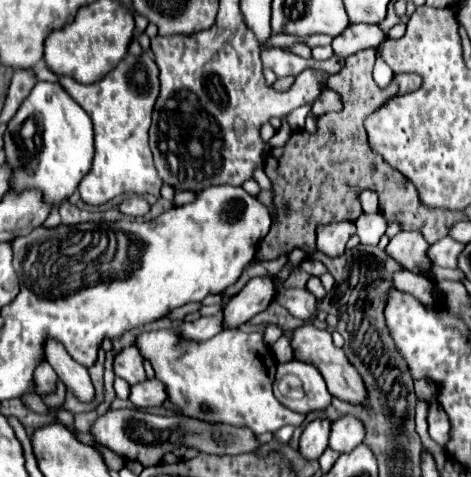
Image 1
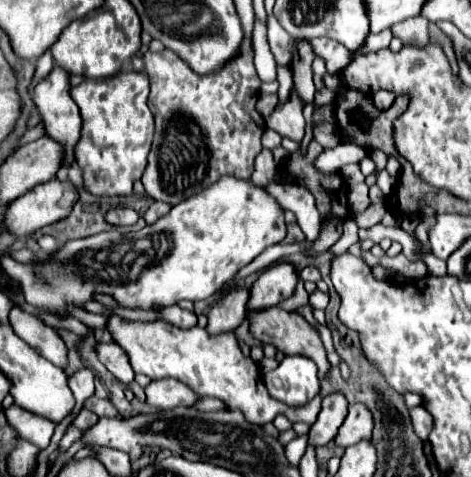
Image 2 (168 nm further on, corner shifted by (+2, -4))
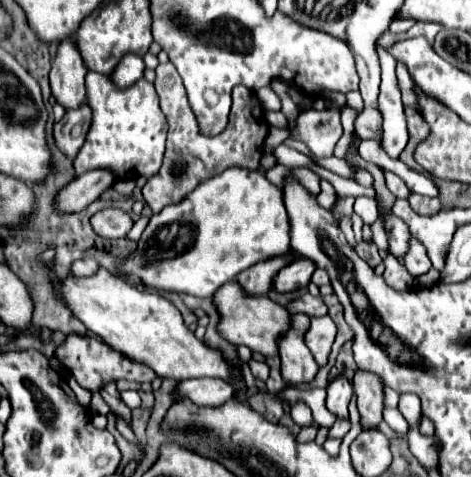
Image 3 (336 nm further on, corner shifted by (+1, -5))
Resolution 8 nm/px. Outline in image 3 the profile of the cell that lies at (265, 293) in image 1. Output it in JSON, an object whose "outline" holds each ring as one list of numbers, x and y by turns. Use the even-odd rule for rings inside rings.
{"outline":[[299,257,299,259,291,261,291,265,285,265,275,275,273,291,277,291,277,293,289,293,289,291,297,291,301,287,307,287,313,271,315,271,315,263,307,261,305,257]]}

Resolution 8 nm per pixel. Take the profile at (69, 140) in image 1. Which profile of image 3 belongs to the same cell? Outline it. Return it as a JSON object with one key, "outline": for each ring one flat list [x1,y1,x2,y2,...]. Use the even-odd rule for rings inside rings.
{"outline":[[71,39,61,41,51,65,49,81,51,95,65,111,79,109,79,105,85,103,85,73,87,67,83,65,75,45,71,45]]}

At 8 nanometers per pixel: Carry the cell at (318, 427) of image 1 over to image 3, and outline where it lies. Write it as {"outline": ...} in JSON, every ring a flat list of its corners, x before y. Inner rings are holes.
{"outline":[[343,377,333,379,327,385,327,409,331,413,335,413,337,419,347,419,349,417,347,405,351,401,351,395,353,395,353,387,347,379,343,379]]}

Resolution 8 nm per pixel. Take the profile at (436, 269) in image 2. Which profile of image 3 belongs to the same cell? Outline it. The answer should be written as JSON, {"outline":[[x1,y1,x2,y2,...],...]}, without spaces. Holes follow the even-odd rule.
{"outline":[[411,237,409,245,411,247,409,247,409,251,407,251,407,255,404,257,404,265,413,277,421,277,432,266,428,258,429,255,427,255,427,249,425,249,425,245,417,237]]}

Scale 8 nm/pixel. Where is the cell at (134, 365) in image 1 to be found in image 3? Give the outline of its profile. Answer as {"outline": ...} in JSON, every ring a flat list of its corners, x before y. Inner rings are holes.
{"outline":[[67,335,65,343,57,349,57,359,71,371,71,375,77,379,77,383,89,391,97,391,101,387,101,383,113,379,129,379,129,381,139,381,139,383,145,383,145,381,151,381,155,377,155,373,145,367,145,365,139,365,131,359,127,359,125,355,117,353,115,349,111,349,107,343,99,341,99,339,93,339,93,337,83,337,83,335]]}

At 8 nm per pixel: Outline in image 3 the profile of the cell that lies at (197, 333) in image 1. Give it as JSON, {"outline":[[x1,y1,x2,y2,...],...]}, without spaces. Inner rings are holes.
{"outline":[[281,255,281,257,273,257,271,261,255,263,251,269,239,273,237,281,247,295,267,295,273,283,273,275,281,269,281,265,289,261,291,261,289,255]]}

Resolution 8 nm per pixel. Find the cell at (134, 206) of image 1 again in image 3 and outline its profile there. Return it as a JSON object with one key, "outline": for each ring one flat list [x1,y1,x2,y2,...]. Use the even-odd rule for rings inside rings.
{"outline":[[103,209,91,217,91,225,101,237,119,239,131,231,133,219,123,209]]}

